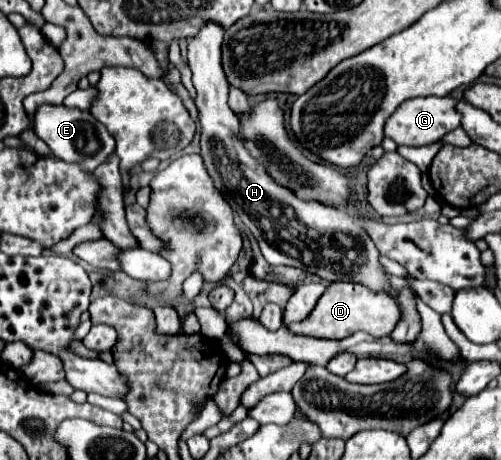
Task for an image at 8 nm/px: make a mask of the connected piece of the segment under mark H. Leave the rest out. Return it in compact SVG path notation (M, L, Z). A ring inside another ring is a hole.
M208 23L206 27L200 29L200 33L190 41L188 45L188 65L192 71L192 83L196 87L196 109L198 109L198 121L200 121L200 155L204 159L204 165L210 173L210 177L214 179L216 189L222 193L222 197L228 201L228 205L232 207L232 211L236 215L240 215L242 223L250 229L250 233L254 235L254 239L260 245L260 251L264 255L264 259L270 265L290 265L290 267L300 267L304 271L310 271L322 279L330 279L330 281L338 281L340 275L336 273L324 273L318 271L314 267L306 267L302 261L286 255L284 251L276 249L274 245L270 245L270 237L268 233L274 233L274 209L278 211L288 211L292 209L296 219L300 223L304 223L306 227L312 227L316 231L342 231L342 233L350 233L356 239L360 239L360 243L364 245L362 255L366 259L364 267L360 269L358 277L356 273L348 275L348 281L360 283L372 291L386 291L390 295L390 291L394 289L390 283L390 275L384 271L382 263L380 263L380 251L376 249L374 241L370 239L370 235L364 231L364 227L360 225L360 221L356 217L352 217L348 211L340 211L338 207L320 203L320 201L304 201L300 199L292 189L282 187L280 183L276 183L270 173L266 171L264 165L260 165L244 147L244 139L238 137L240 135L240 119L234 115L234 111L228 105L228 81L224 77L222 71L222 63L220 63L220 45L222 45L222 35L224 29L216 27L214 23Z

